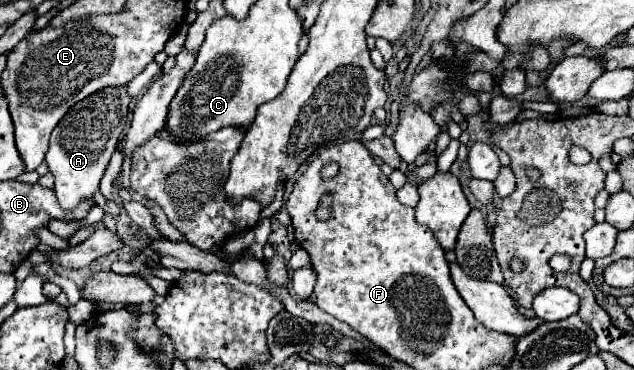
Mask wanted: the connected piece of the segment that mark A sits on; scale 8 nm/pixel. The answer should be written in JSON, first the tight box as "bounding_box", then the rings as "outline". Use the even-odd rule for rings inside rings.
{"bounding_box":[45,88,131,212],"outline":[[[103,88],[101,92],[95,92],[93,96],[87,96],[85,100],[77,102],[63,118],[61,122],[55,126],[53,134],[51,134],[51,146],[49,152],[45,156],[45,162],[49,166],[49,172],[55,176],[55,194],[59,198],[59,204],[63,210],[71,212],[75,210],[83,200],[93,200],[95,192],[99,190],[99,182],[109,166],[111,154],[117,148],[117,140],[127,124],[127,110],[129,110],[129,102],[131,98],[127,96],[127,88]]]}

